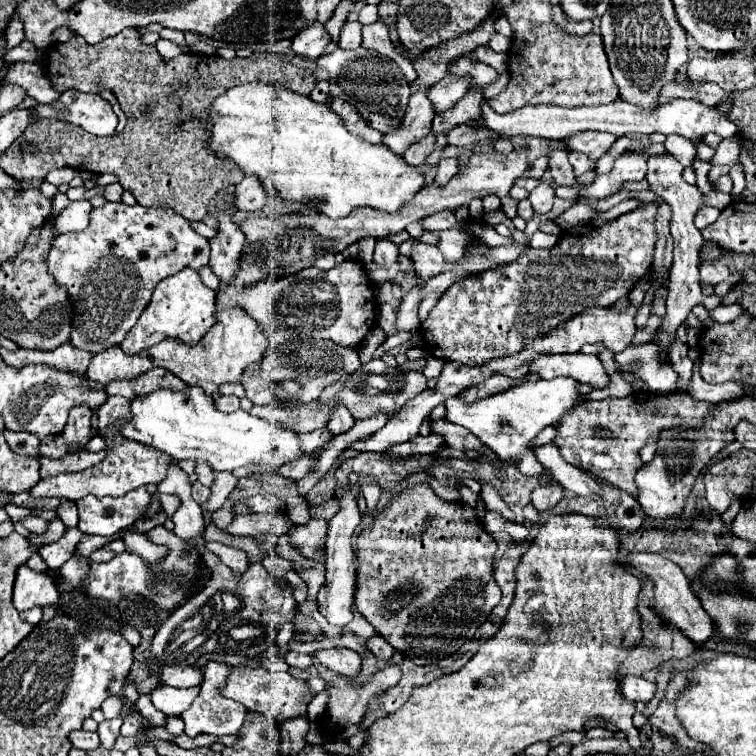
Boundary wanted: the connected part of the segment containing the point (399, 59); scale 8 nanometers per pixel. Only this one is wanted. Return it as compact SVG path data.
M376 21L374 23L363 25L362 27L362 48L369 51L388 56L404 71L406 79L410 83L414 83L418 79L418 73L414 71L414 67L394 49L390 43L390 35L388 35L388 26Z

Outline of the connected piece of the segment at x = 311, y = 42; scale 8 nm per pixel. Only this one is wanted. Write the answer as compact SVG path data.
M312 23L310 27L304 27L294 39L292 39L292 49L294 53L308 57L308 59L316 59L324 53L326 45L330 43L330 35L326 31L326 27L322 23Z

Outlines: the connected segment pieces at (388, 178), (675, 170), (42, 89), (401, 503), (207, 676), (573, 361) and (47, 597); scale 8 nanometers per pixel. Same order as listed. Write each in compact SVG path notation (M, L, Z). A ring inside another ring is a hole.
M246 83L232 87L212 103L212 149L218 155L230 157L248 175L258 175L270 193L302 203L302 213L320 211L332 219L348 215L354 207L372 207L386 213L398 211L424 187L420 167L406 163L386 145L372 145L366 139L350 133L340 115L328 103L316 103L310 95L300 95L290 89L274 87L272 83Z
M664 153L664 155L650 155L648 157L648 183L650 183L650 189L662 199L666 201L670 207L672 207L672 221L670 221L670 233L672 233L672 239L674 239L674 263L672 263L672 269L670 269L670 277L668 277L668 297L666 297L666 315L664 315L664 323L660 327L660 331L664 331L664 335L656 335L654 341L666 351L668 347L668 335L674 335L676 329L686 321L688 313L692 311L694 305L702 304L707 310L711 311L720 305L724 299L724 296L718 296L712 294L709 296L703 295L700 291L700 277L698 277L698 263L700 263L700 249L704 245L704 237L702 233L696 229L694 225L694 215L696 211L700 209L702 201L704 201L704 193L694 187L694 185L688 185L684 179L682 179L682 171L684 171L684 165L680 165L676 159L672 159L672 155Z
M12 63L8 65L4 85L20 85L38 103L52 103L60 97L50 85L50 79L38 63Z
M416 483L394 495L372 523L358 535L358 587L356 609L374 629L392 643L396 651L416 665L438 663L470 641L476 629L488 619L502 593L494 581L492 559L496 553L494 537L484 529L476 511L462 501L440 499L428 483Z
M206 661L206 665L204 665L204 681L200 685L200 695L194 699L192 707L180 715L184 725L186 725L184 727L186 735L196 737L200 733L210 733L210 735L222 737L224 735L237 734L240 731L248 711L244 709L242 703L224 697L222 691L220 691L226 685L230 673L232 673L232 665L220 663L220 661Z
M572 353L572 355L536 355L530 363L530 373L540 375L540 379L554 379L554 377L572 377L580 383L580 393L590 393L602 389L608 383L608 375L596 355Z
M20 565L16 569L14 581L14 607L18 611L30 607L44 607L44 605L60 605L60 593L54 587L52 579L44 573L32 571L28 565Z

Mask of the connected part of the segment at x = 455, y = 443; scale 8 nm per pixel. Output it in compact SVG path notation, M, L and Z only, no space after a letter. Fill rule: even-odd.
M444 417L432 421L432 431L446 437L448 447L452 447L456 451L466 451L466 449L476 449L480 453L488 451L488 447L484 447L484 443L480 443L480 439L476 439L476 435L472 435L466 427L450 423Z

